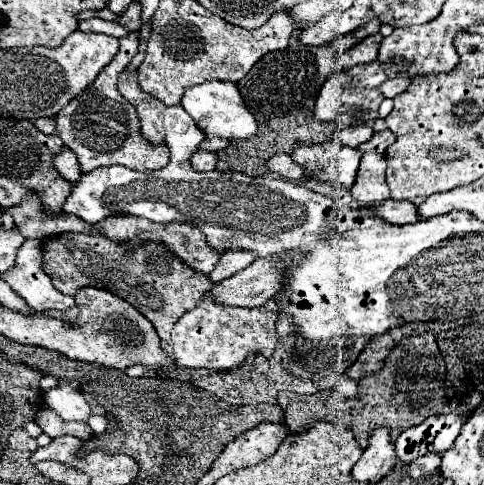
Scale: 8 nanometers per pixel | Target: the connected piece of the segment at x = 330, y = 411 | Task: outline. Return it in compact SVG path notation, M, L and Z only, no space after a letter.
M428 328L424 334L414 334L402 338L390 356L384 360L384 366L362 378L358 384L358 400L340 400L328 398L328 404L322 404L318 414L306 414L306 394L280 392L280 406L286 414L288 432L302 432L314 420L328 420L344 424L354 432L354 438L360 448L368 446L372 428L384 426L390 430L392 440L396 440L404 430L424 422L428 416L442 414L446 410L446 398L464 398L466 394L458 392L460 382L460 360L458 360L458 342L456 338L440 338L436 330Z

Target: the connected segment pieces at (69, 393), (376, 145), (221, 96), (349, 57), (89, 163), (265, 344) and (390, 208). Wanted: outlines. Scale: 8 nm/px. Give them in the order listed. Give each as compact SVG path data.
M64 384L64 386L56 386L46 394L46 404L64 420L78 420L78 422L88 422L90 418L90 406L84 400L84 396L74 390L72 386Z
M384 130L384 132L374 132L372 138L368 142L362 142L358 146L360 152L386 152L386 148L394 143L396 137L390 130Z
M204 82L200 86L188 88L180 106L192 116L192 120L198 124L206 136L218 136L224 140L244 140L256 134L258 124L256 118L246 110L244 100L236 88L236 84L230 82Z
M372 34L366 40L362 40L360 44L356 44L354 48L350 48L348 52L344 52L338 62L342 68L350 68L356 64L368 64L374 62L378 58L378 46L382 42L382 34Z
M140 30L130 32L120 38L120 50L114 60L98 74L86 92L78 94L62 112L56 116L56 134L62 138L64 146L76 152L82 172L92 172L104 166L126 166L130 170L152 172L168 164L170 152L166 146L150 146L142 140L140 120L134 106L130 106L118 92L118 74L128 66L132 56L138 52Z
M202 296L198 306L186 312L172 328L174 362L184 368L208 368L208 370L232 370L242 366L250 354L272 356L278 346L278 334L274 322L278 308L274 300L256 308L220 306L210 296Z
M392 198L386 200L386 204L382 204L382 208L374 210L376 216L384 218L390 224L396 226L404 226L404 224L414 224L420 220L418 216L418 206L414 206L412 202L394 202Z

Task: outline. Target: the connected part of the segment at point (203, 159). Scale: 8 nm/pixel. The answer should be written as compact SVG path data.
M198 150L192 158L190 158L190 164L196 172L210 172L216 168L216 154L214 152L202 152Z

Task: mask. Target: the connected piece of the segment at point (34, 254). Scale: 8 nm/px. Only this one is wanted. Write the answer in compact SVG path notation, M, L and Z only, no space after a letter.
M46 238L26 240L18 250L14 268L4 272L2 280L8 282L10 288L38 312L44 312L46 308L70 310L76 306L74 298L56 290L50 276L42 268L44 242Z

